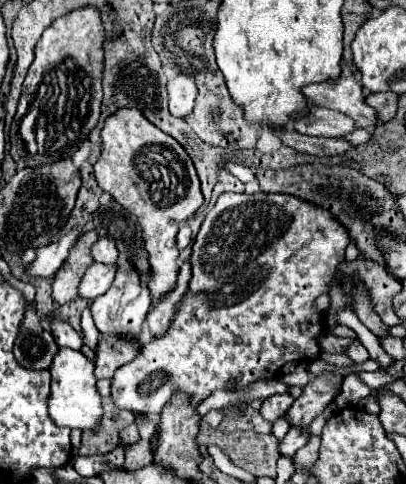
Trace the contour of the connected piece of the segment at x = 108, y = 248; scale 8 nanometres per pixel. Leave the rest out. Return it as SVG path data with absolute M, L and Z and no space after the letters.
M100 237L98 243L92 247L92 257L98 263L116 263L118 261L118 249L116 249L114 241Z

